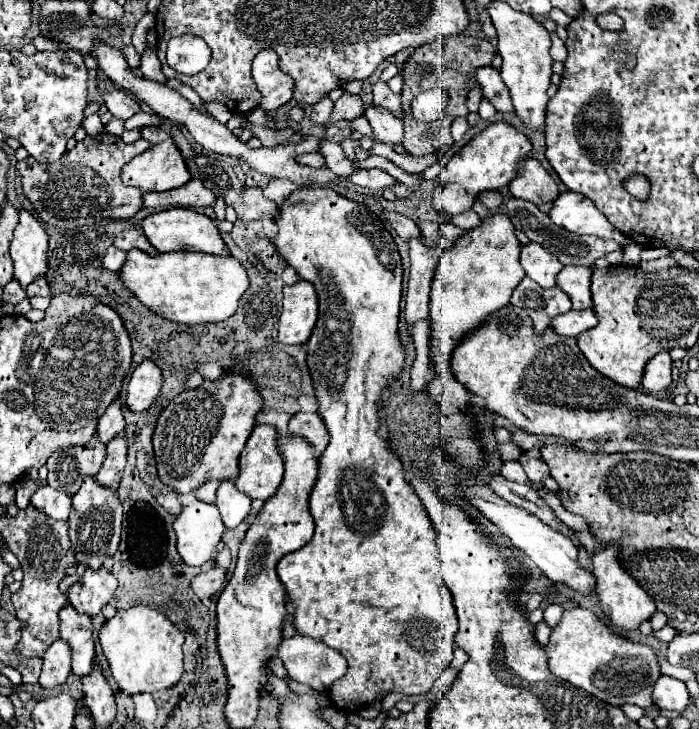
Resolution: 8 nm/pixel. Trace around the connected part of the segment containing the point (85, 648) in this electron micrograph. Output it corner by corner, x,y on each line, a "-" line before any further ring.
66,605
60,611
60,639
72,649
72,673
78,677
88,675
94,665
92,619
76,613
72,605

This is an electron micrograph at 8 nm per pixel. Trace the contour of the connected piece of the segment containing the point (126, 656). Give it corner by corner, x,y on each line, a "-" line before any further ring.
136,605
130,609
116,611
100,629
100,647
108,659
110,673
118,683
120,691
128,695
156,693
176,685
184,673
182,667
182,645
184,633
162,613
148,605

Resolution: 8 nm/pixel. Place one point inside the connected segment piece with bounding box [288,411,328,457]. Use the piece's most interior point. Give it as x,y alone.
309,425

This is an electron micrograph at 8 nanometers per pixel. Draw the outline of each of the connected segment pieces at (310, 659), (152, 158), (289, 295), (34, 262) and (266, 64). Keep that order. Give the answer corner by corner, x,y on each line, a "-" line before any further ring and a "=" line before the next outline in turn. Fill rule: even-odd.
296,633
278,645
278,657
284,661
288,675
320,693
326,691
346,671
346,659
324,643
=
168,139
126,163
120,179
124,185
138,187
140,191
170,191
188,183
190,173
178,147
=
298,279
294,285
284,287
284,303
282,303
282,315
278,321
278,339
284,345
296,345
296,343
306,343
308,337
312,335
312,329
318,319
318,297
316,289
312,283
=
20,209
20,223
14,231
10,255
14,261
14,279
26,289
36,277
46,273
48,235
40,221
=
260,51
252,65
252,79
262,95
260,109
266,113
276,111
292,99
294,81
290,75
280,71
278,61
276,53

